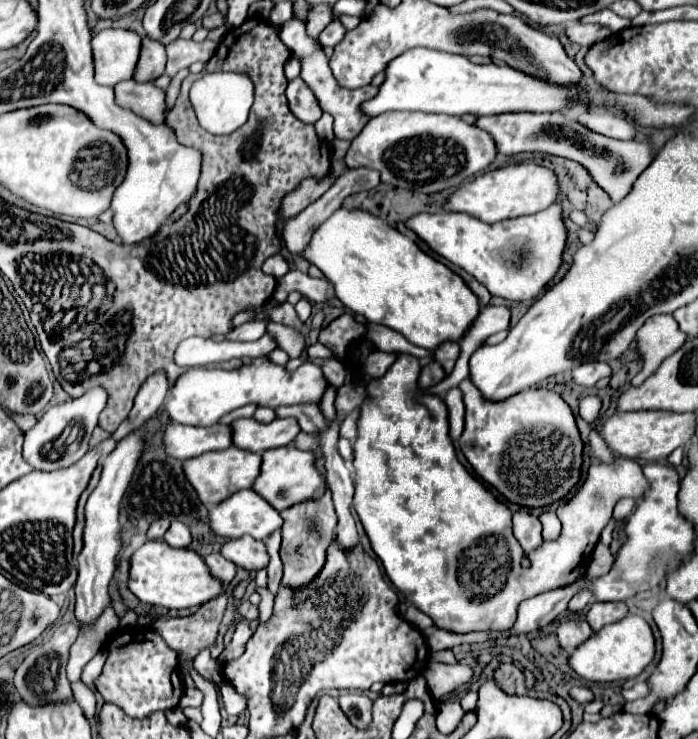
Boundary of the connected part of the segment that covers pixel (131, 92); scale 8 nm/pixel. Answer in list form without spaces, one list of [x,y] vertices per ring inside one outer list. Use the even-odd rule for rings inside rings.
[[[121,81],[115,87],[117,103],[125,109],[131,109],[139,117],[145,117],[151,123],[165,123],[169,113],[165,91],[155,87],[153,83],[139,83],[139,81]]]

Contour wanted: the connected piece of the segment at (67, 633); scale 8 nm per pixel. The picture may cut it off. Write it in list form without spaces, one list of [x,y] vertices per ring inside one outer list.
[[[65,623],[55,627],[51,639],[41,645],[35,647],[25,661],[17,667],[15,671],[15,689],[19,691],[21,699],[29,705],[49,705],[49,703],[57,703],[57,701],[73,701],[73,691],[71,691],[71,683],[67,679],[65,673],[65,665],[69,661],[69,649],[77,639],[77,625],[75,623]]]

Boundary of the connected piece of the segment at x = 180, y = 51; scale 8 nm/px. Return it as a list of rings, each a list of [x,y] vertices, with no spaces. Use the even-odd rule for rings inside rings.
[[[177,39],[173,45],[167,45],[167,69],[165,73],[173,77],[179,69],[193,65],[195,61],[209,61],[213,53],[217,51],[219,43],[213,43],[209,39],[195,43],[193,39]]]

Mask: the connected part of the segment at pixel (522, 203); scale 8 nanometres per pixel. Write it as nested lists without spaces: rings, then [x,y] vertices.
[[[519,163],[519,165],[509,165],[509,167],[501,167],[501,169],[477,175],[473,181],[459,187],[449,197],[449,201],[445,203],[445,209],[469,213],[485,223],[497,223],[497,221],[543,211],[557,201],[557,195],[559,195],[557,173],[537,163]]]

